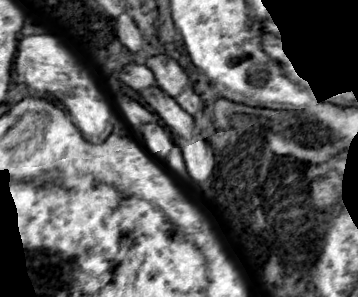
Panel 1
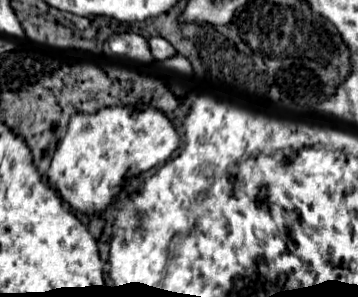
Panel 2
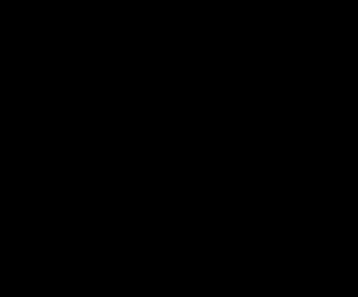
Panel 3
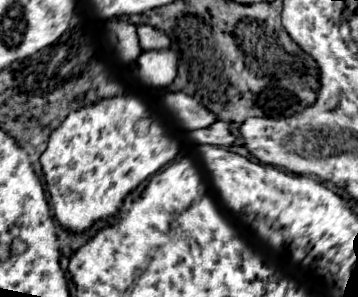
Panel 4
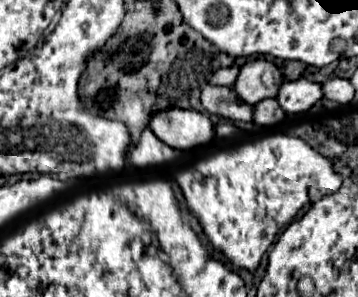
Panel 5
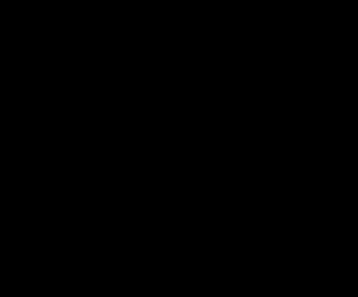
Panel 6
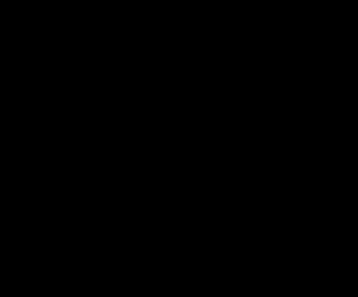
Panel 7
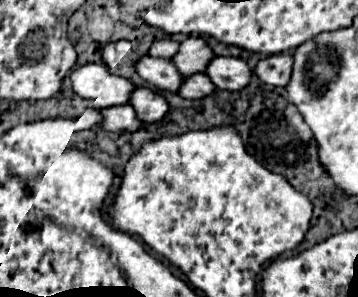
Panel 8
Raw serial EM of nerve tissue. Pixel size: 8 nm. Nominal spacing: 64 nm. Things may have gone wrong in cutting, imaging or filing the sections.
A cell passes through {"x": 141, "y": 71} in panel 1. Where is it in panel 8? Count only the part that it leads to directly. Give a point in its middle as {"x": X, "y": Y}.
{"x": 198, "y": 85}

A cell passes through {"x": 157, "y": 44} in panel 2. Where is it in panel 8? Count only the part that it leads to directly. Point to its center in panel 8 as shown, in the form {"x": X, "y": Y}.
{"x": 165, "y": 48}

